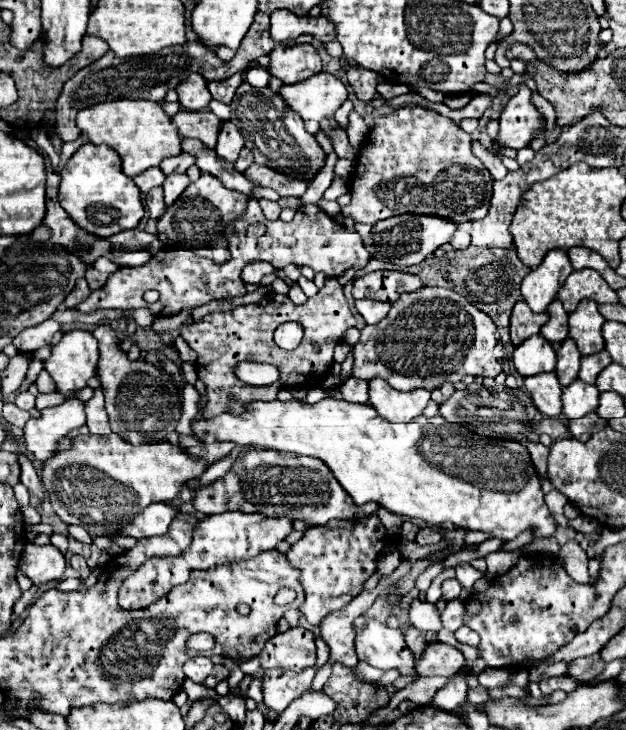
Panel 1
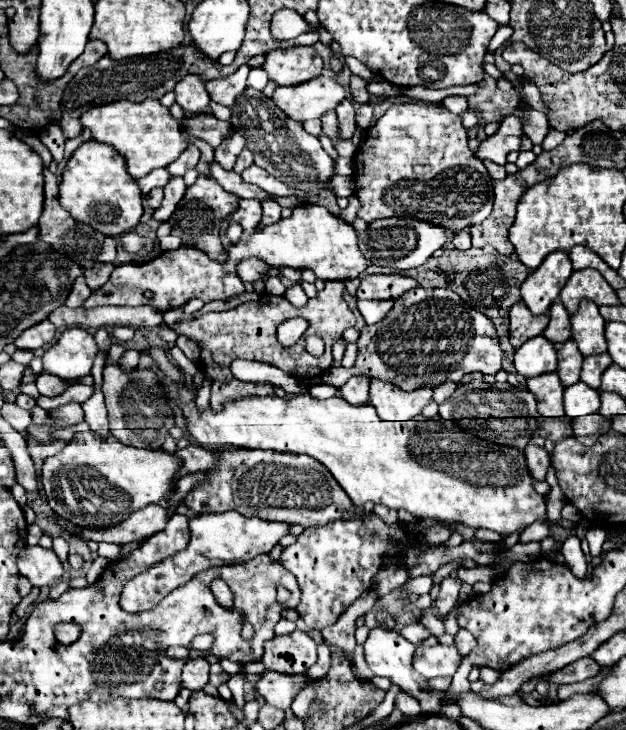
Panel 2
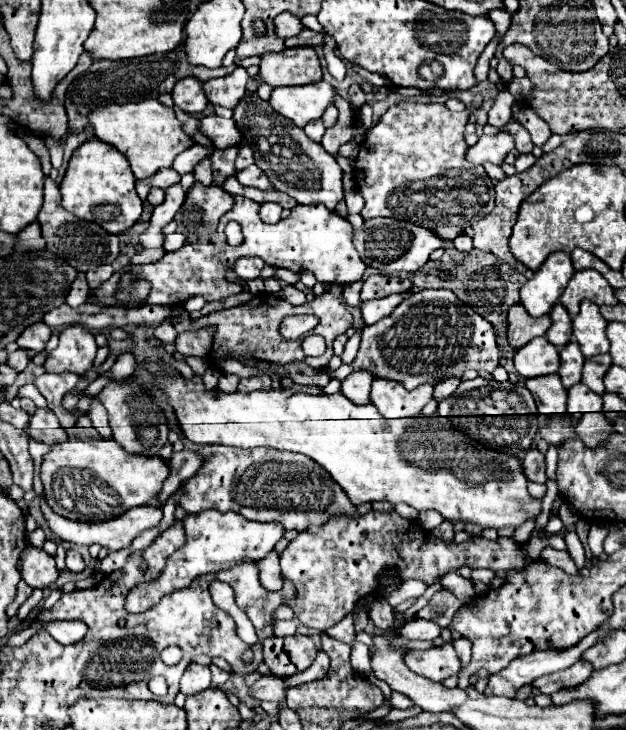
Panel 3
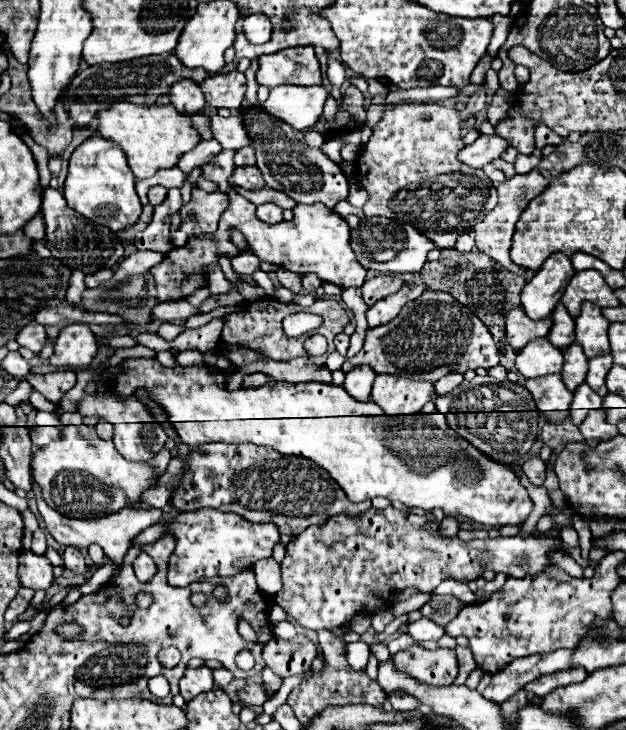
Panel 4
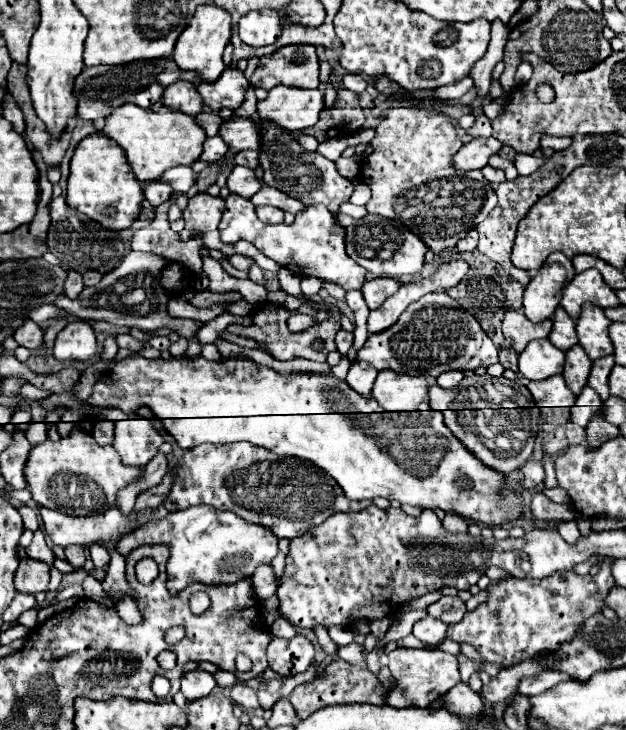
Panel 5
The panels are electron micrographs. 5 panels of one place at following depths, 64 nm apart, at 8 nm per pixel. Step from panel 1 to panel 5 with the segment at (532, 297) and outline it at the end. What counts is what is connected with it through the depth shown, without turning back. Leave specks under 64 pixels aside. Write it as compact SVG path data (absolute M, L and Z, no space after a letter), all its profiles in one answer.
M560 252L548 256L538 274L524 290L524 314L532 322L542 322L554 314L564 286L576 276L570 258Z

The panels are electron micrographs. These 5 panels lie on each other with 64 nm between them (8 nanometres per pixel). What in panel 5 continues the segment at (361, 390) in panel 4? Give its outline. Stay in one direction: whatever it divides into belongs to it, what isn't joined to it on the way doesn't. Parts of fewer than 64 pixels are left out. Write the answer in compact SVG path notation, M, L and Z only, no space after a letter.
M354 362L354 364L350 366L350 370L348 370L346 382L348 382L348 386L350 386L352 390L356 390L360 396L368 398L370 392L372 392L372 384L374 384L374 380L376 380L376 374L378 374L378 370L372 368L370 364Z

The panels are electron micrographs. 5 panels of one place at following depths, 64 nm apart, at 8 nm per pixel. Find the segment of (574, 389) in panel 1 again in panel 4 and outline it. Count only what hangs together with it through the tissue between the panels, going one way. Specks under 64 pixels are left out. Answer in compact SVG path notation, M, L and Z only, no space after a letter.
M580 384L574 392L574 400L570 404L570 410L588 412L588 410L596 410L596 408L602 408L602 398L588 384Z

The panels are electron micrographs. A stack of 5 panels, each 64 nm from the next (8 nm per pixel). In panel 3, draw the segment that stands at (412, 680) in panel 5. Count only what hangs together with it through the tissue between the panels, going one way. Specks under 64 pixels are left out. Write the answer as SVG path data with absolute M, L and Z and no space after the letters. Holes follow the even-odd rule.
M452 644L436 646L430 650L410 650L406 656L406 662L408 662L408 668L412 668L412 672L434 682L440 682L448 676L458 674L462 666ZM393 691L391 694L391 704L392 708L401 710L409 709L414 705L413 701L409 697L397 691Z

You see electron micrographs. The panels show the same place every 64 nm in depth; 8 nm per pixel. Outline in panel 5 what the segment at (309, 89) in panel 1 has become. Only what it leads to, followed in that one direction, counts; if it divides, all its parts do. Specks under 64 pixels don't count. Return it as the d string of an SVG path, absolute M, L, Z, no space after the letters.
M276 86L268 92L266 100L258 102L260 118L268 118L274 124L300 132L318 122L318 114L324 108L324 94L316 90Z

